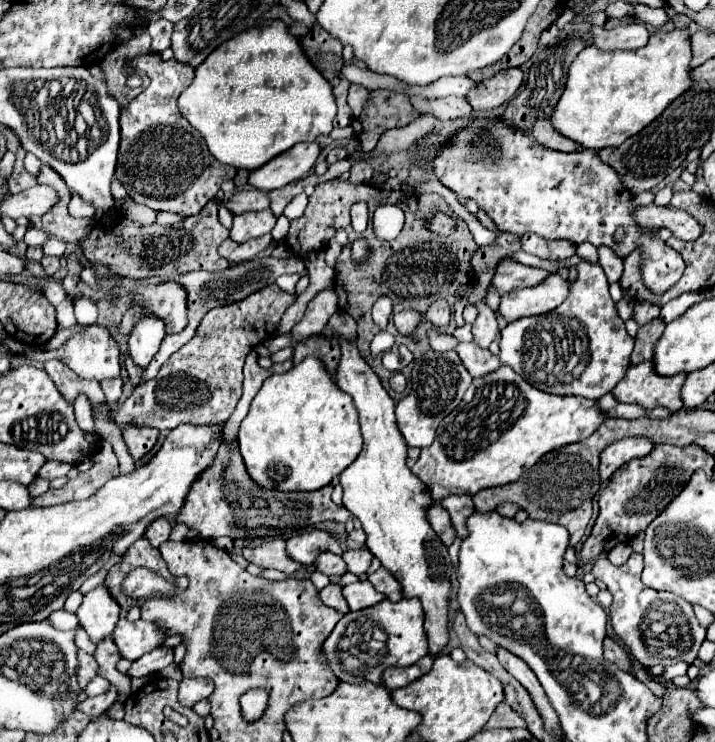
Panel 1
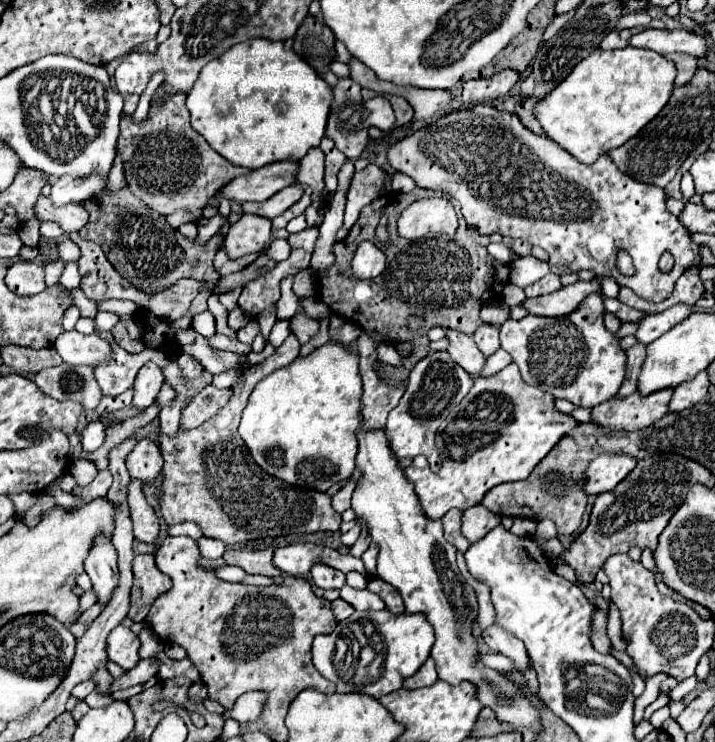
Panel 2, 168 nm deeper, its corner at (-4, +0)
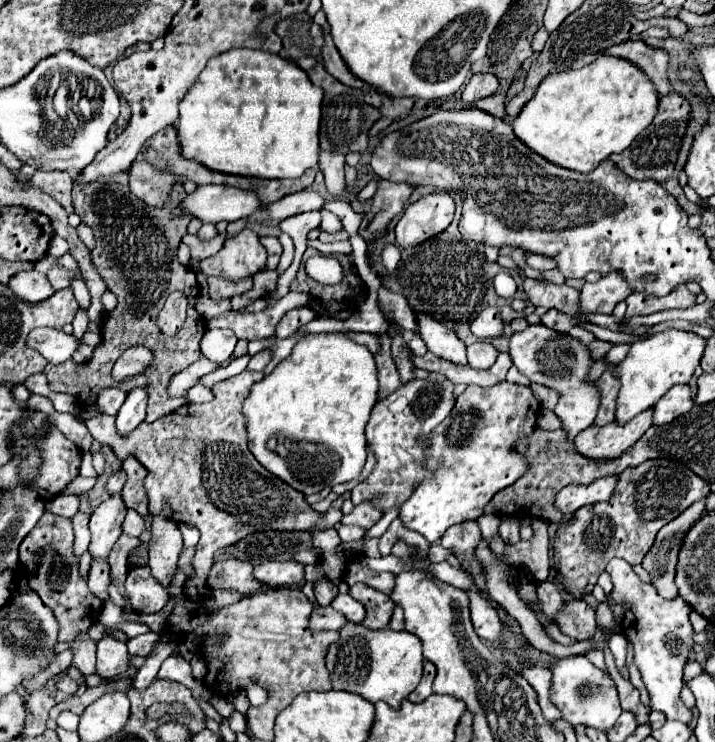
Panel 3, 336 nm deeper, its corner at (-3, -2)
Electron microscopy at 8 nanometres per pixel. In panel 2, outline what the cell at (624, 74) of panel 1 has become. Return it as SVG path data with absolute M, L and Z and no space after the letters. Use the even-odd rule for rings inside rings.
M597 48L535 106L535 116L553 142L579 162L593 164L599 154L623 146L661 112L675 88L675 74L675 64L653 50Z

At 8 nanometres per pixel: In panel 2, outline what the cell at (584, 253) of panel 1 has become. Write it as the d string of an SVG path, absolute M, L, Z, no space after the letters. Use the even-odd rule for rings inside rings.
M600 277L601 290L607 298L617 298L620 286L611 277Z

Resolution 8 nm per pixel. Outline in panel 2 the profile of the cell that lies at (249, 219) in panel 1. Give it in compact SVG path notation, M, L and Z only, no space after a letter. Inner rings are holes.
M243 214L229 226L225 252L229 258L241 258L251 252L263 252L271 242L271 220L257 214Z

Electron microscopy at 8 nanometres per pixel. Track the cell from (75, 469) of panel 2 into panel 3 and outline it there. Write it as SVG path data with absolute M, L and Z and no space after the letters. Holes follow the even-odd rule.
M72 494L66 498L66 495L58 495L53 499L53 505L50 502L48 511L67 518L74 516L79 509L79 495Z

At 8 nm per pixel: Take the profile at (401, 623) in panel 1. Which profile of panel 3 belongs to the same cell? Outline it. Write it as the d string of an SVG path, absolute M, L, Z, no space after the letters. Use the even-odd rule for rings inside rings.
M348 622L340 630L340 640L328 648L326 666L332 678L334 690L346 690L360 694L370 702L386 702L392 708L400 708L400 702L418 686L422 676L422 644L408 632L394 630L370 630L360 624Z

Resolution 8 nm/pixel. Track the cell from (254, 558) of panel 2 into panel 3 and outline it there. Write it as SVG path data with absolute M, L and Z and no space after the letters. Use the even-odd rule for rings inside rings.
M222 560L214 562L206 584L212 590L232 590L242 596L252 596L262 590L262 584L252 576L252 564L244 560Z

